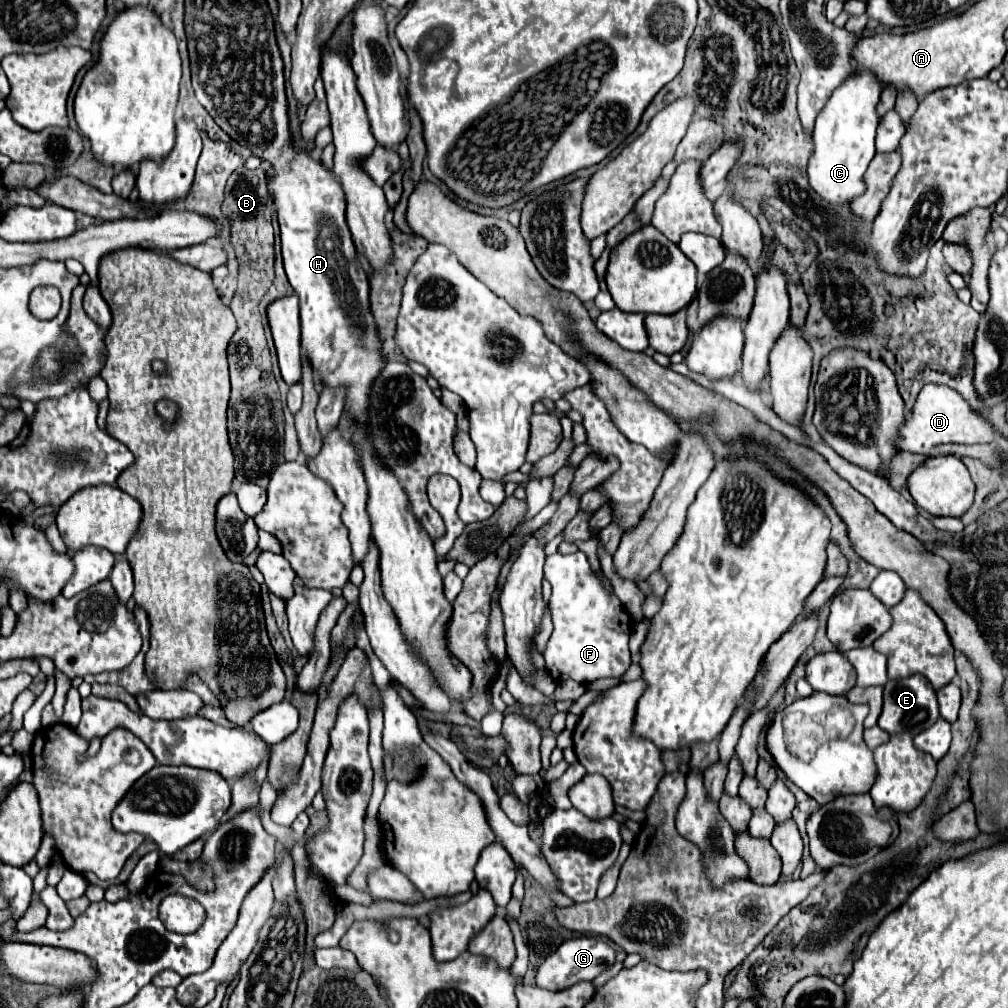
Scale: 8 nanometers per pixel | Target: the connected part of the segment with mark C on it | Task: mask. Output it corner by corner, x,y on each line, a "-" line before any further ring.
860,72
860,76
848,78
832,92
828,104
816,118
816,128
812,134
814,150
808,160
808,182
814,192
818,192
820,198
830,204
846,206
866,192
864,174
876,154
874,136
878,116
874,108
880,92
882,86
878,80
870,72

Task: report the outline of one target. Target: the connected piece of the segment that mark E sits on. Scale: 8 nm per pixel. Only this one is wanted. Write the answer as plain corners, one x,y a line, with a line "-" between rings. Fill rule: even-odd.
914,674
904,680
888,680
884,684
884,710
878,718
878,726
890,734
908,732
910,736
916,736
930,728
940,718
938,712
938,700
932,684
922,676

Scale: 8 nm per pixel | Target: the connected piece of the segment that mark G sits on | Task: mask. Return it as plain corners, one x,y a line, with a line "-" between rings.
592,936
572,938
562,942
560,948
544,960
544,964
536,972
536,986
550,992
560,992
582,980
594,980
602,970
610,968
612,964
614,964
614,950
606,942

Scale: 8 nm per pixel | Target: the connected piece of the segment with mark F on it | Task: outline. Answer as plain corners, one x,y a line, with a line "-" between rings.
578,550
568,556
548,556
544,576
552,584
548,606
554,622
554,632
544,652
544,660
554,682
558,684
572,678
580,684
588,684
598,678
622,676
630,666
630,616
622,602
602,588
600,578
590,568
586,554

